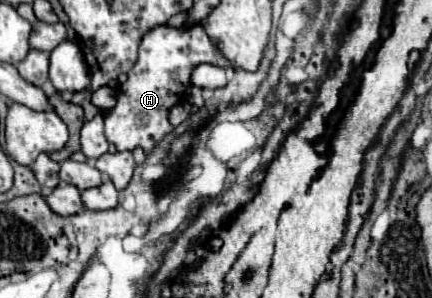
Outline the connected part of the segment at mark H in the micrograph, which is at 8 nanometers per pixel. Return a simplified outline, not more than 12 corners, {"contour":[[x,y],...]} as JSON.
{"contour":[[204,24],[148,30],[104,114],[120,152],[174,132],[200,64],[232,68]]}

